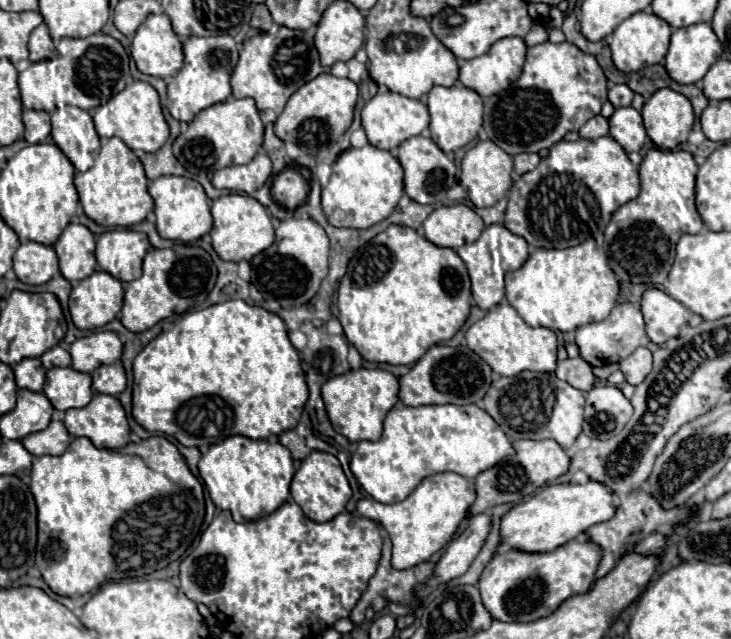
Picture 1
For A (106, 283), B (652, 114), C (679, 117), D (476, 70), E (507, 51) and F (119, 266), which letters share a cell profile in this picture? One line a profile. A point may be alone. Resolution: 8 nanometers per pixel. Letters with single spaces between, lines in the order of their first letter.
A
B C
D E
F

